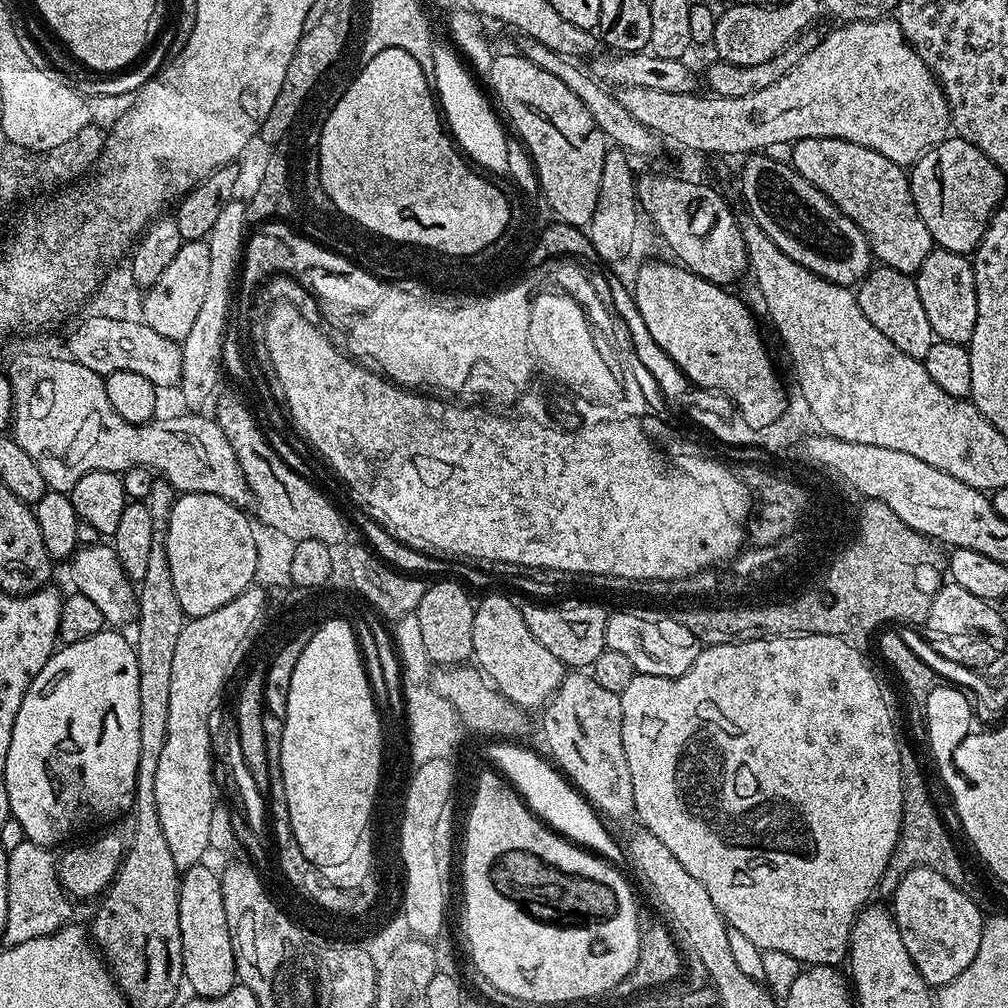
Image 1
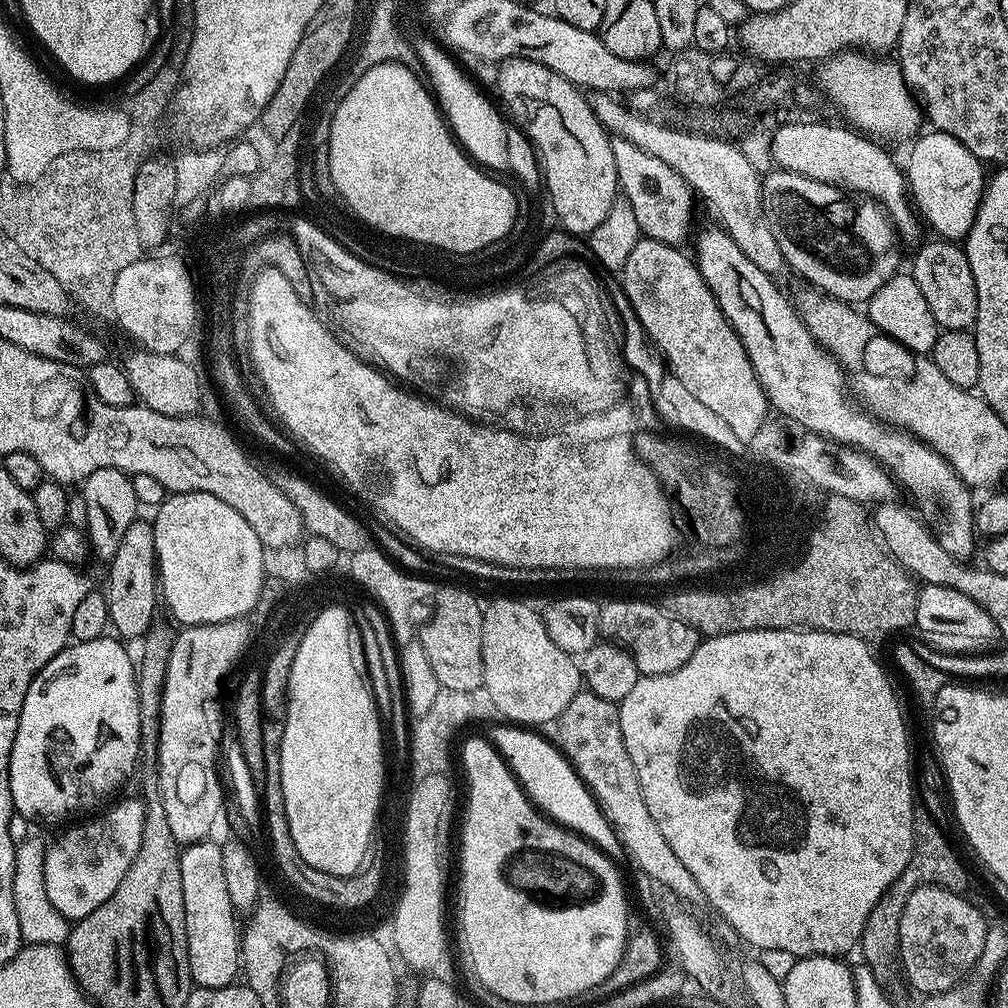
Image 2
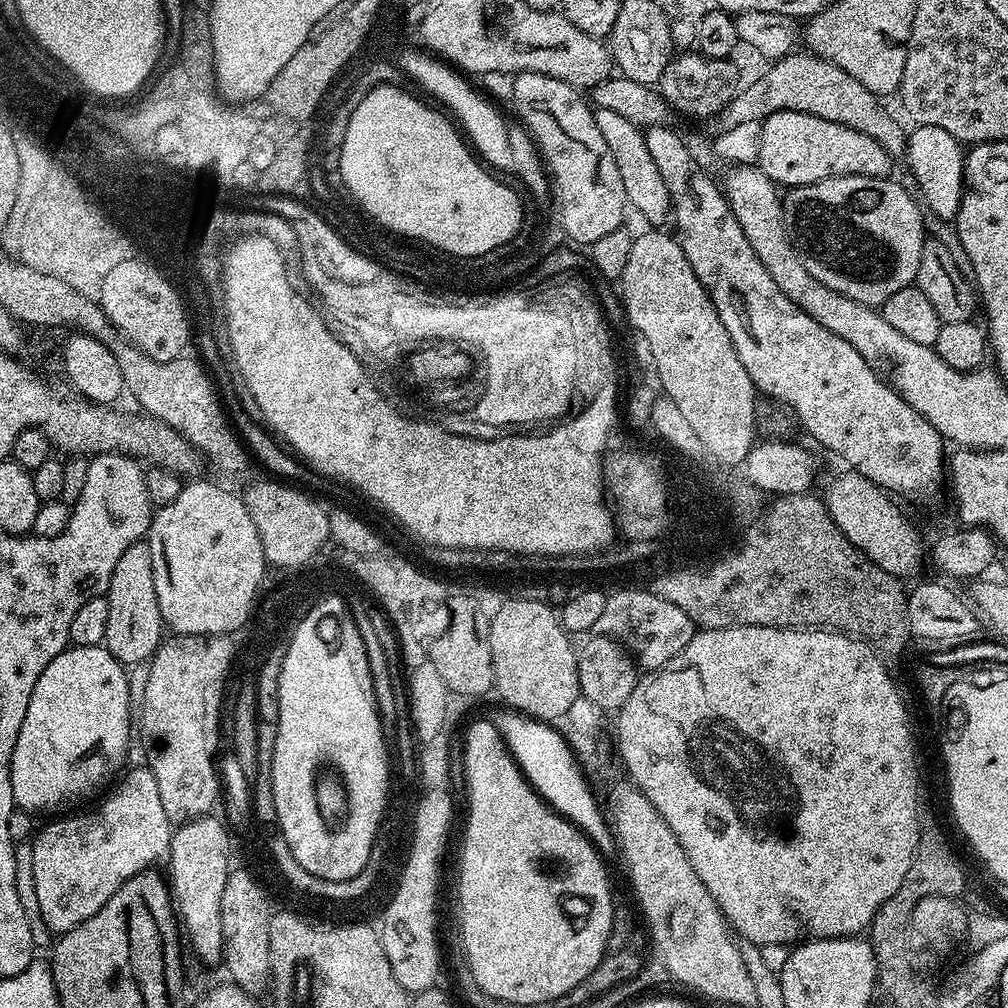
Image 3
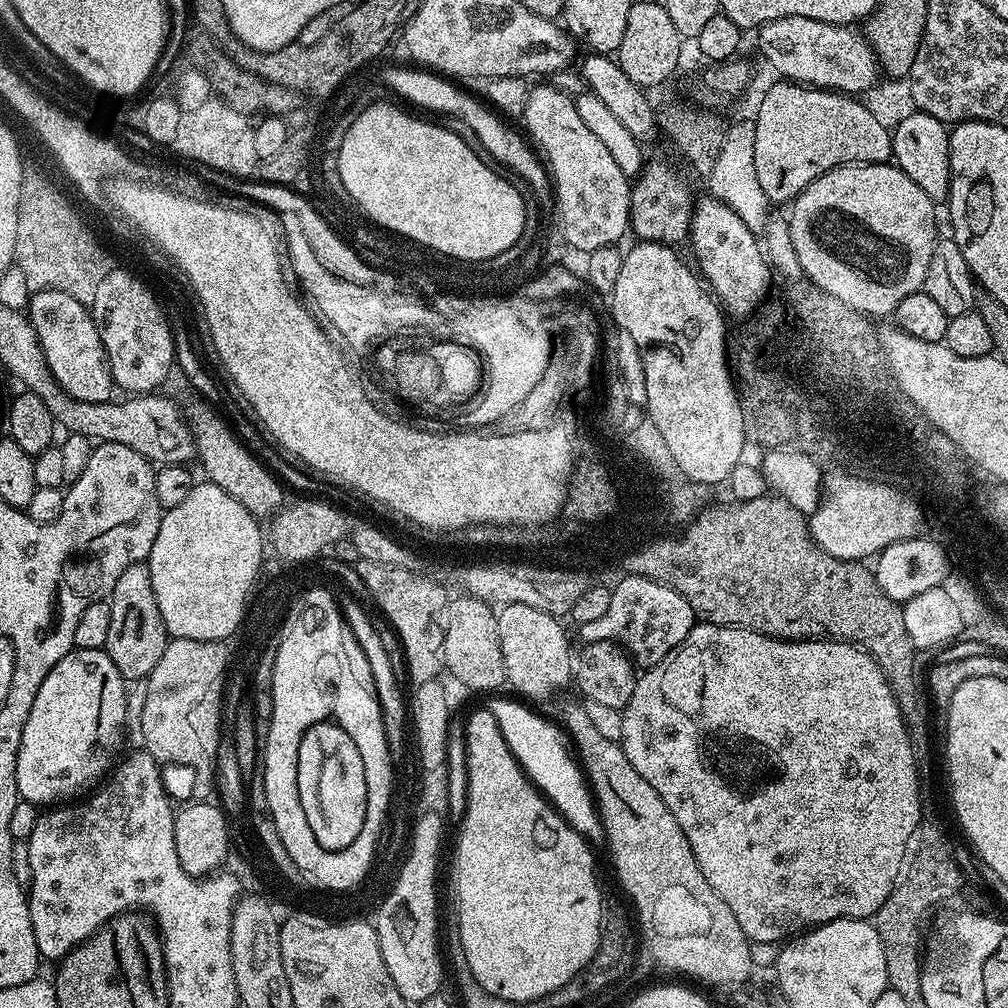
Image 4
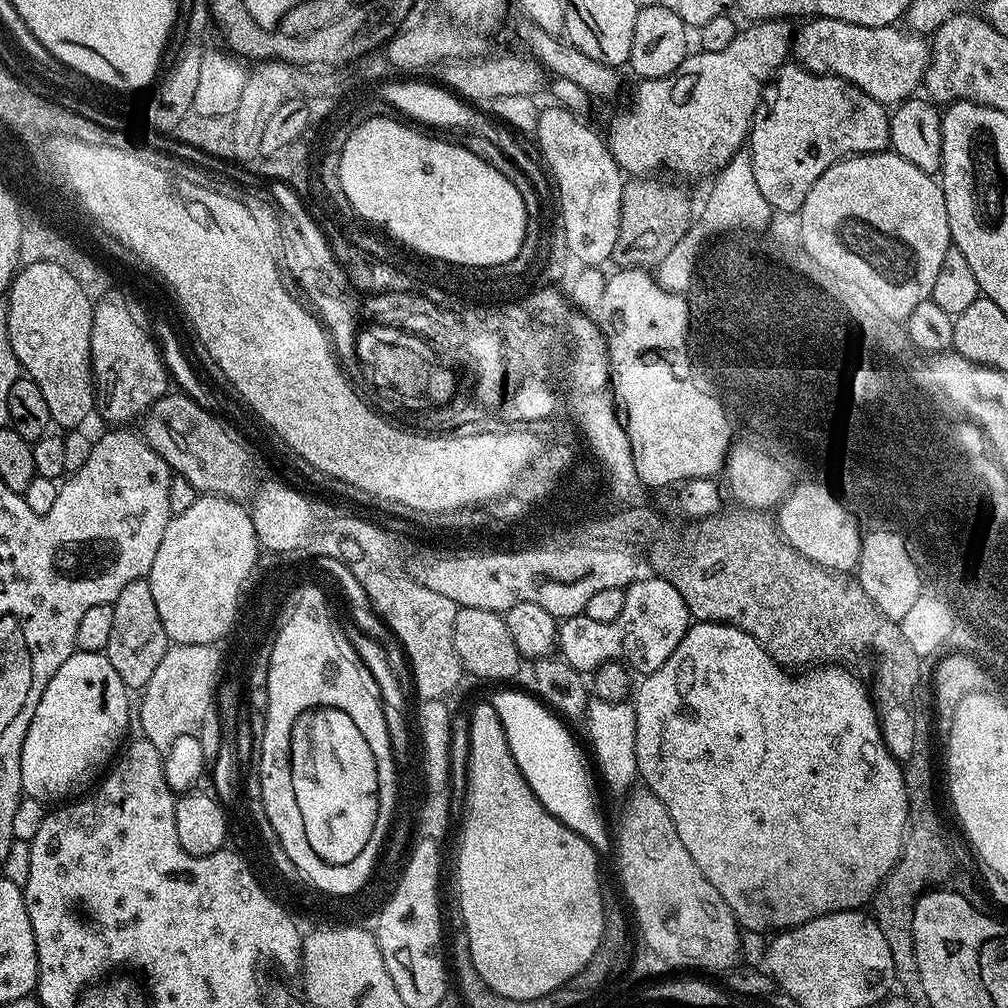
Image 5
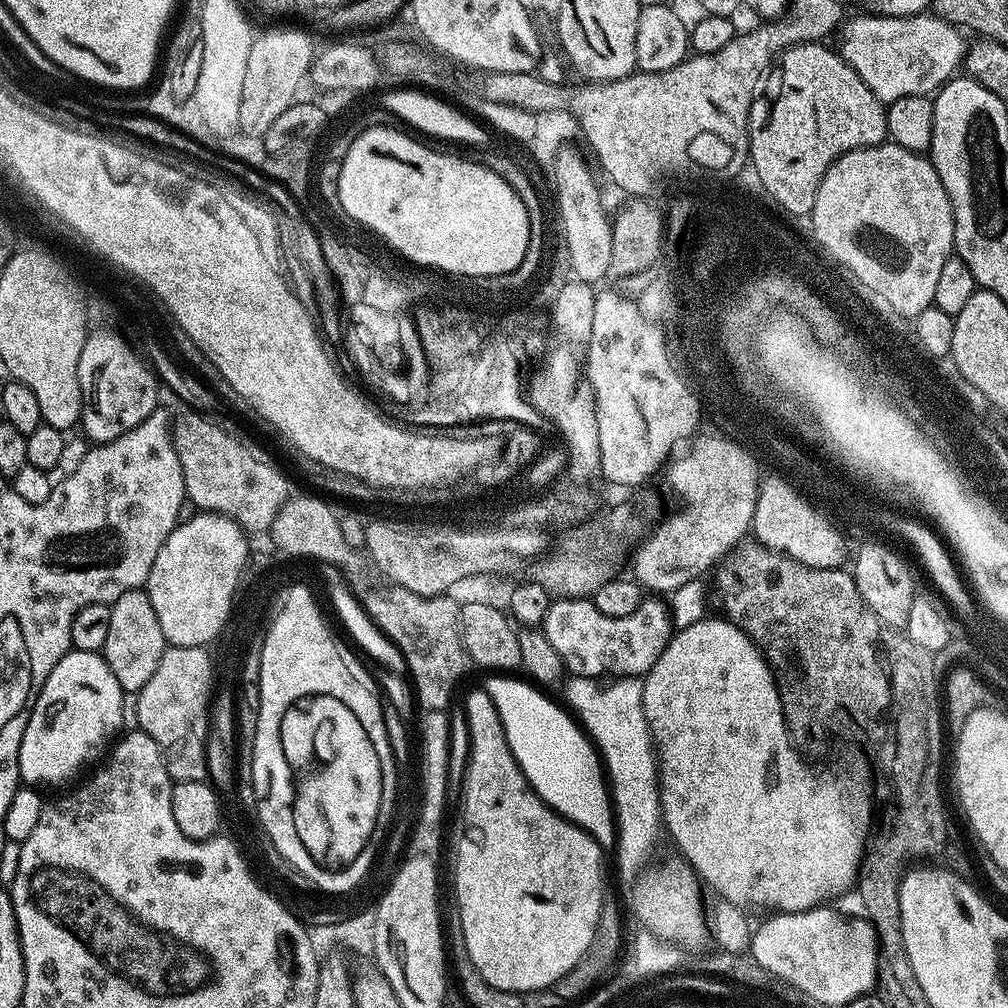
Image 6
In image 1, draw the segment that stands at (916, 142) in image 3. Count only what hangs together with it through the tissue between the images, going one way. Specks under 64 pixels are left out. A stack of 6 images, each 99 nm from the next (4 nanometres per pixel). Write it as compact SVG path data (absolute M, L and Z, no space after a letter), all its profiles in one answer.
M959 138L943 140L938 146L922 154L922 158L911 165L910 183L914 206L922 222L926 222L926 230L930 230L933 245L951 252L975 253L980 239L984 237L988 221L992 219L992 213L1006 200L1004 196L1006 178L998 170L998 166L994 166L994 162L990 162L990 158L986 158L986 154L978 150L978 146Z

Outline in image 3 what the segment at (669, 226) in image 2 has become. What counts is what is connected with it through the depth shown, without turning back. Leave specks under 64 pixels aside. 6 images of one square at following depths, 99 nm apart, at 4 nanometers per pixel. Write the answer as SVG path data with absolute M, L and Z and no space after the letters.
M599 108L595 113L598 130L602 133L610 154L614 154L614 166L618 166L629 205L633 209L636 207L652 223L649 225L663 225L660 223L670 216L668 191L666 182L662 182L662 174L658 174L658 166L654 166L654 158L650 158L650 150L646 150L642 128L612 110Z

